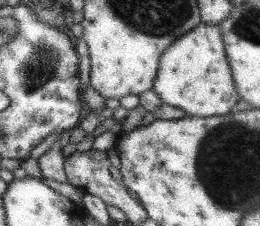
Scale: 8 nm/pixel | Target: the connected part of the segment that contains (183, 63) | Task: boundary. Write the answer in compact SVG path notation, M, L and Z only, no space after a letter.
M211 24L199 25L178 38L160 55L152 90L161 103L183 110L195 117L225 115L237 103L237 93L231 81L220 29Z

